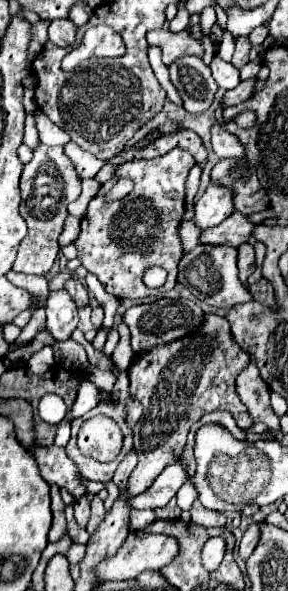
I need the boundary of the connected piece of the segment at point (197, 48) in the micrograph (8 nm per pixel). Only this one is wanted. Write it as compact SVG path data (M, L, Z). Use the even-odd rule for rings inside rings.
M162 27L162 29L156 29L156 31L148 31L146 39L148 39L150 46L158 46L162 49L162 61L166 66L187 55L202 58L205 52L203 46L200 45L200 41L190 37L185 30L172 33L172 31Z

